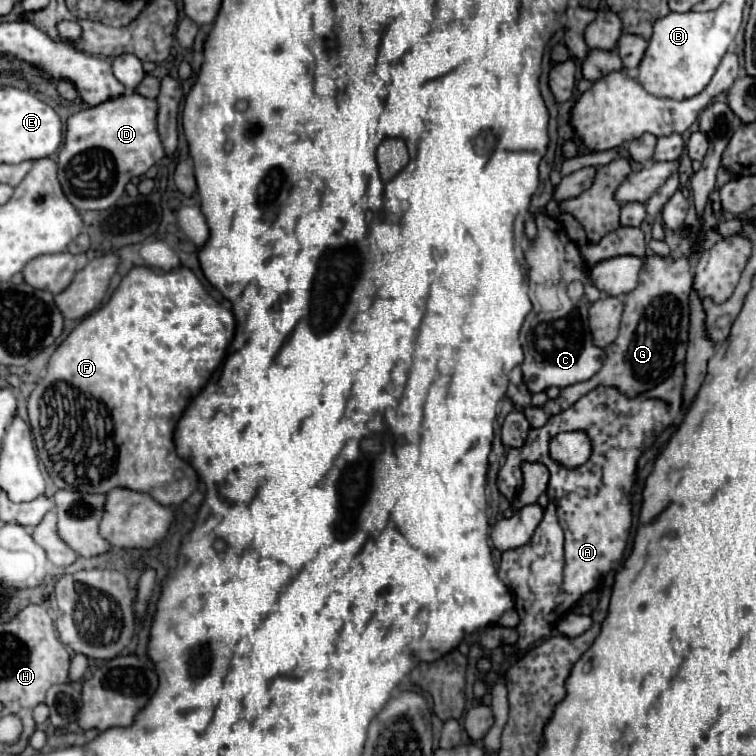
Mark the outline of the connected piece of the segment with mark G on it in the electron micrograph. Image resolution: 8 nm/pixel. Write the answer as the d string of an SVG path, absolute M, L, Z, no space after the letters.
M647 256L643 270L639 274L639 286L627 294L621 330L613 344L605 348L607 360L603 368L585 382L571 384L561 390L559 398L547 400L543 406L527 406L525 416L531 426L545 426L545 418L565 406L573 406L577 398L585 396L595 386L615 386L625 396L643 394L653 386L665 382L675 366L685 360L685 350L689 342L689 318L691 318L691 260L689 256L671 260L663 256Z

